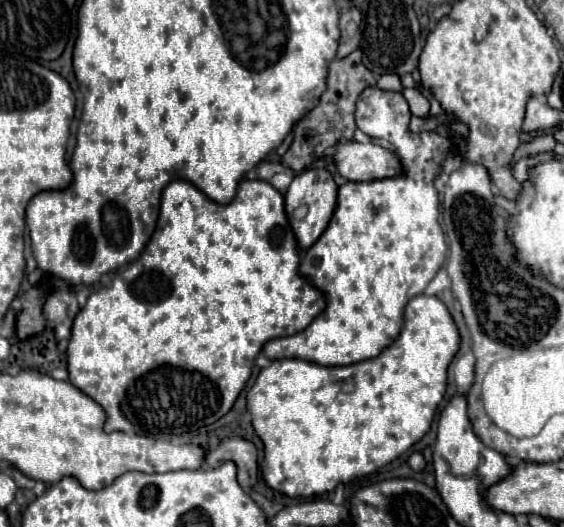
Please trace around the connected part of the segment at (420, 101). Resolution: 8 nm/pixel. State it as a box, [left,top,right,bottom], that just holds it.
[401,89,429,117]

